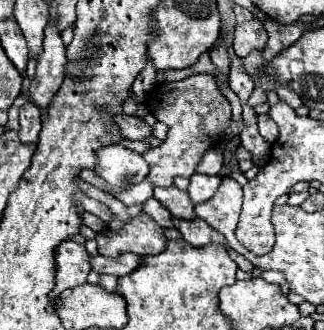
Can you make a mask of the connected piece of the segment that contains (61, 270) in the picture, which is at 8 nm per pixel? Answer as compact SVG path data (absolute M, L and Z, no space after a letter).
M66 240L56 248L56 254L56 286L50 292L52 300L56 300L64 290L84 284L90 272L90 254L82 244Z

